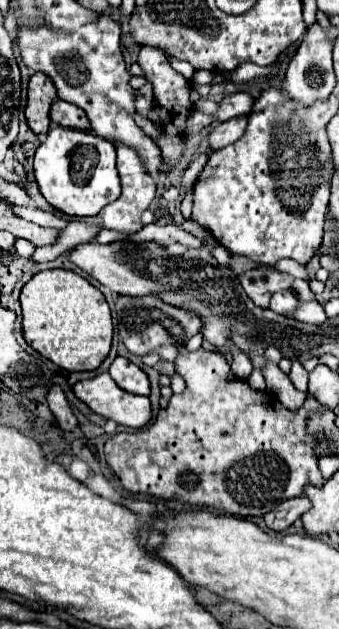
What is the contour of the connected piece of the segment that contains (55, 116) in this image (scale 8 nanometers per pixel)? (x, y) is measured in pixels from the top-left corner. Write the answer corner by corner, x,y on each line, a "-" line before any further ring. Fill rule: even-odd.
57,100
51,106
51,120
61,124
63,128
77,128
77,130
91,130
85,112
65,100

